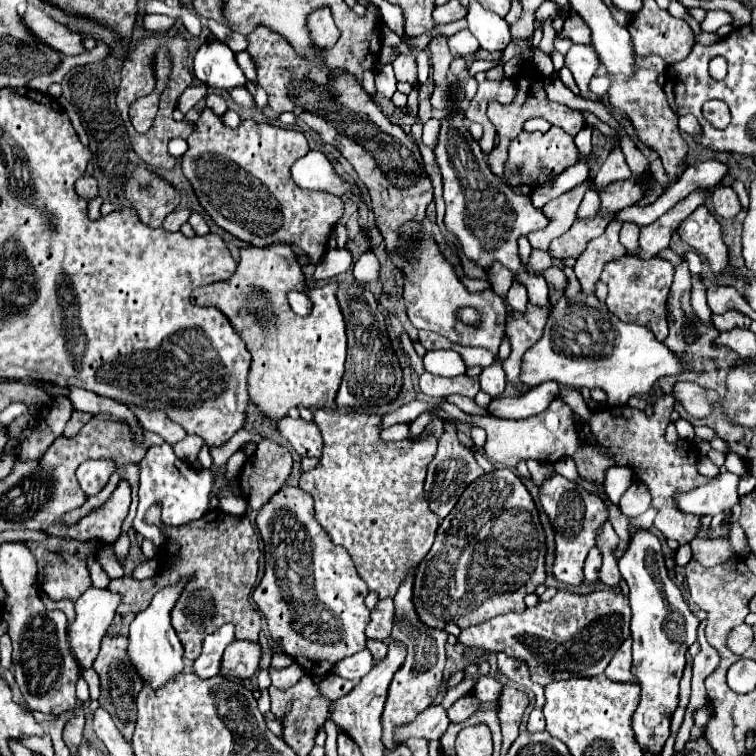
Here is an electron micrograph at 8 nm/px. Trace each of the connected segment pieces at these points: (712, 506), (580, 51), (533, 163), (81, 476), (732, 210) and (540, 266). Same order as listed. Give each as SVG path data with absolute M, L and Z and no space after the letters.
M724 471L712 483L704 487L696 487L692 491L678 491L674 495L674 505L684 513L694 513L698 517L718 515L724 509L738 503L738 475Z
M572 45L570 51L566 53L566 63L564 63L572 75L574 81L580 89L580 95L583 98L592 101L600 101L600 97L588 89L590 79L594 77L596 69L600 67L600 57L592 45Z
M550 127L550 131L546 131L546 133L522 131L508 149L506 171L510 173L510 181L506 179L506 183L510 183L512 187L520 187L520 185L536 187L538 183L544 183L544 181L552 179L554 175L562 173L566 167L574 165L578 161L576 153L578 151L574 145L574 137L568 135L560 127Z
M108 459L100 461L86 461L78 467L78 481L86 495L96 495L108 481L108 477L114 473L114 463Z
M716 185L712 189L712 207L714 207L716 215L720 215L724 219L736 217L742 209L738 195L732 191L730 185Z
M533 249L526 269L534 269L534 271L542 271L552 265L553 259L548 251Z

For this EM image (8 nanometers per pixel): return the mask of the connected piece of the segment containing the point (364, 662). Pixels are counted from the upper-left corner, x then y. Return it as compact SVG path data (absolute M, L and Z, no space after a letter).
M368 649L364 651L358 651L356 655L350 655L346 659L342 659L334 669L332 673L344 677L344 679L350 679L354 683L358 683L370 669L374 667L374 659L372 659L372 653Z

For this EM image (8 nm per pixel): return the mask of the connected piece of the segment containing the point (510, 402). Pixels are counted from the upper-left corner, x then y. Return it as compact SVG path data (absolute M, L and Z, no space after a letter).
M546 381L532 387L520 397L496 397L488 405L488 411L502 419L526 419L530 415L542 413L558 397L558 383Z

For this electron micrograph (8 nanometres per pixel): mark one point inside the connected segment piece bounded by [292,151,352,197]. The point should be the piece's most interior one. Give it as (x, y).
(312, 177)

